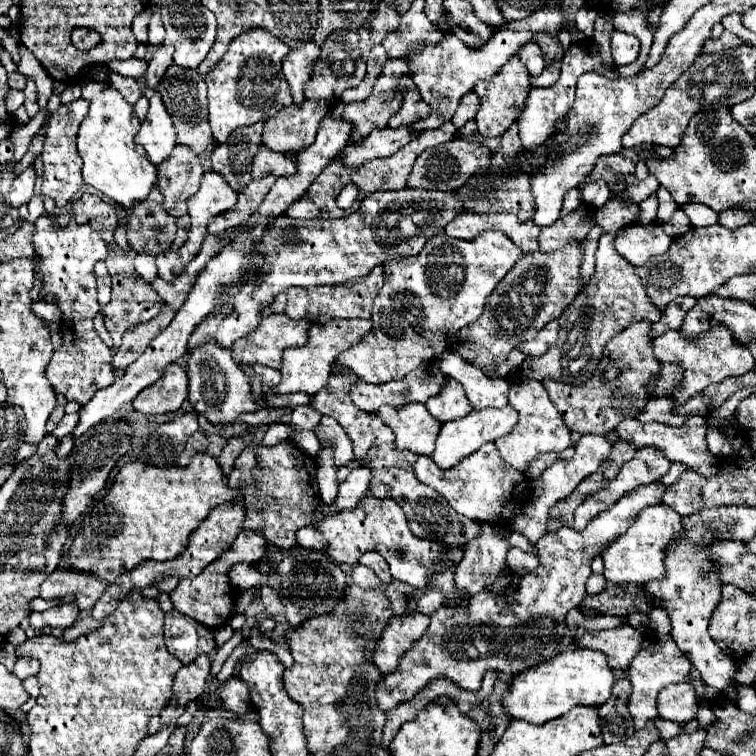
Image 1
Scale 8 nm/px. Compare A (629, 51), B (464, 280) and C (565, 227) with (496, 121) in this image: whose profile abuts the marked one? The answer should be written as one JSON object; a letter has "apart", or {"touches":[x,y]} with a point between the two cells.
{"A":"apart","B":"apart","C":"apart"}

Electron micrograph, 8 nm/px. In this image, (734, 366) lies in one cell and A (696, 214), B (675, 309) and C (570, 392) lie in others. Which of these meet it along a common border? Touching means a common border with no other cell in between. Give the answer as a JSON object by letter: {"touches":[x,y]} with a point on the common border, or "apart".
{"A":"apart","B":{"touches":[665,331]},"C":{"touches":[653,352]}}

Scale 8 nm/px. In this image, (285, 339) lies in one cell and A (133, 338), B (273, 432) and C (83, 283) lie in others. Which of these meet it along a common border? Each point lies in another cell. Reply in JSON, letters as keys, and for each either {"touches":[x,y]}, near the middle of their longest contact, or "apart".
{"A":"apart","B":"apart","C":"apart"}

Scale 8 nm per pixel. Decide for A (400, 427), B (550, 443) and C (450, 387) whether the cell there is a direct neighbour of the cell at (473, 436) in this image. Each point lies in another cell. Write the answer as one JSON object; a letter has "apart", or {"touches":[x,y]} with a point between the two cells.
{"A":{"touches":[435,439]},"B":{"touches":[515,423]},"C":{"touches":[458,418]}}

